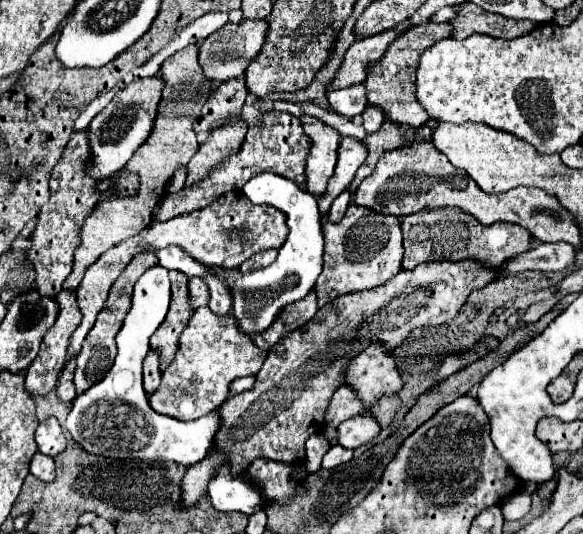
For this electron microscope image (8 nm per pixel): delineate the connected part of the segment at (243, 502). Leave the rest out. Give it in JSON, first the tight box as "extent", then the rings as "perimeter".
{"extent":[209,469,263,513],"perimeter":[[[219,469],[219,475],[209,483],[209,499],[215,509],[219,511],[241,511],[241,513],[255,513],[263,509],[261,493],[255,485],[243,481],[241,475],[229,475],[229,469]]]}

